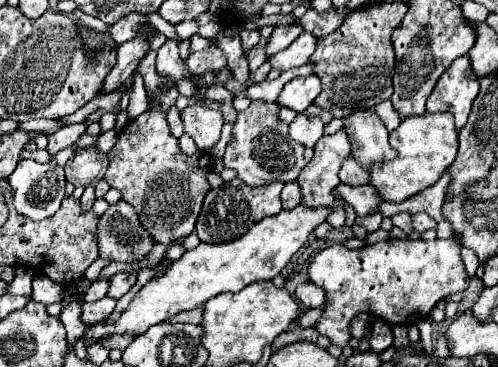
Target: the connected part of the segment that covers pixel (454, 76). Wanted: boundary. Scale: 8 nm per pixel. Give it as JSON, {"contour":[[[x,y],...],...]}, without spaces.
{"contour":[[[464,54],[454,60],[444,72],[428,98],[426,112],[452,112],[456,118],[456,128],[460,130],[470,114],[472,102],[480,92],[478,76],[472,70],[470,56]]]}

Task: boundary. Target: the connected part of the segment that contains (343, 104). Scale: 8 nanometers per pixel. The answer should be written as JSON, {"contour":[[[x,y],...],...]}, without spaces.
{"contour":[[[374,2],[350,12],[340,28],[328,36],[318,38],[312,64],[316,64],[314,74],[318,74],[322,80],[322,92],[314,100],[316,106],[330,110],[336,118],[344,118],[360,110],[374,110],[376,104],[392,96],[394,52],[390,30],[400,24],[406,10],[408,6],[404,2]]]}

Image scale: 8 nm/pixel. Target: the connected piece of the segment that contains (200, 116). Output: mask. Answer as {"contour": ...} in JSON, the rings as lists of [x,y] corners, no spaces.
{"contour":[[[196,104],[186,106],[182,110],[182,122],[184,122],[184,132],[196,142],[198,150],[204,152],[218,142],[220,130],[224,126],[220,110],[210,110]]]}

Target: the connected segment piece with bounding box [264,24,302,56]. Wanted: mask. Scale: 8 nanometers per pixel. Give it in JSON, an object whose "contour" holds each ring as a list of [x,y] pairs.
{"contour":[[[296,24],[274,28],[274,32],[272,32],[270,40],[268,40],[268,42],[266,42],[266,46],[264,46],[266,56],[272,56],[272,54],[276,54],[276,52],[280,52],[280,50],[288,48],[288,46],[290,46],[298,36],[300,36],[300,32],[302,32],[302,28],[300,28],[300,26],[296,26]]]}

